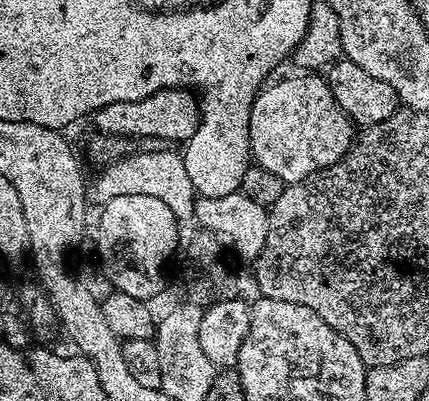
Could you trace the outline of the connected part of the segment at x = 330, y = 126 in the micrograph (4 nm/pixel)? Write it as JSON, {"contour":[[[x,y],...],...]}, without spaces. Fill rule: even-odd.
{"contour":[[[296,74],[288,76],[277,84],[269,83],[256,93],[256,100],[250,110],[250,144],[252,160],[272,174],[278,174],[285,185],[295,180],[305,180],[318,170],[338,162],[352,147],[354,125],[351,118],[340,109],[332,96],[327,79],[320,74]]]}

